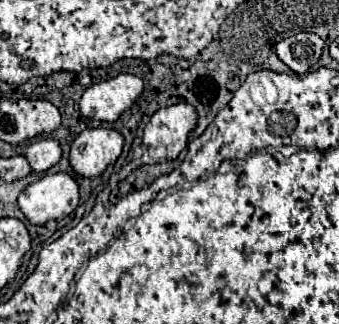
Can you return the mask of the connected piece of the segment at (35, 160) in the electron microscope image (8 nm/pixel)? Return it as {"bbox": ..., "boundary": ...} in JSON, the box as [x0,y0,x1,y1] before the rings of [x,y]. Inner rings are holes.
{"bbox":[26,139,62,173],"boundary":[[[40,139],[26,149],[26,159],[30,161],[32,171],[36,173],[42,173],[52,165],[56,165],[60,157],[62,157],[62,147],[56,139]]]}

